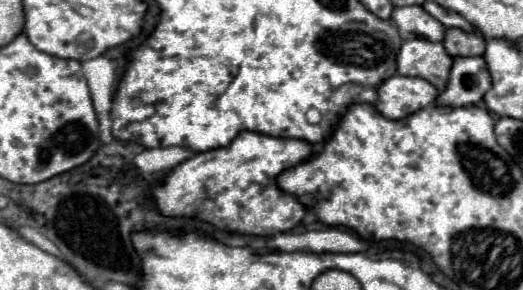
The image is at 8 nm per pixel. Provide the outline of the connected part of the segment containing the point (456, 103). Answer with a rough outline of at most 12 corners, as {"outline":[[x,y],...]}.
{"outline":[[482,56],[452,58],[436,104],[472,106],[488,92]]}

